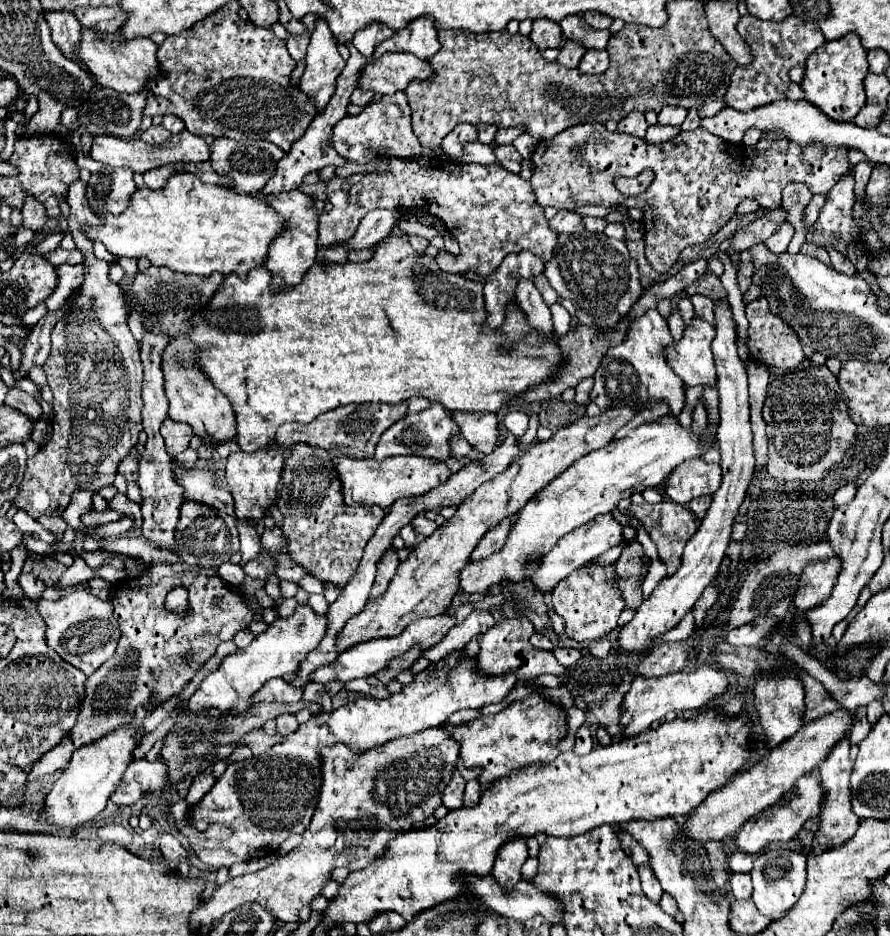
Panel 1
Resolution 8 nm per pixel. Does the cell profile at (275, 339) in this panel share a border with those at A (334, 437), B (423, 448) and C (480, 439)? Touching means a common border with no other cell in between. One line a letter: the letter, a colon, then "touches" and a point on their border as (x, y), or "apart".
A: touches (331, 410)
B: touches (441, 404)
C: touches (475, 411)

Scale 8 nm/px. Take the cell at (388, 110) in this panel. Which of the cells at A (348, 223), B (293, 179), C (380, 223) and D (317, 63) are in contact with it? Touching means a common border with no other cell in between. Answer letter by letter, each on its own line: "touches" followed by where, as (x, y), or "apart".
A: touches (401, 157)
B: touches (332, 139)
C: apart
D: apart

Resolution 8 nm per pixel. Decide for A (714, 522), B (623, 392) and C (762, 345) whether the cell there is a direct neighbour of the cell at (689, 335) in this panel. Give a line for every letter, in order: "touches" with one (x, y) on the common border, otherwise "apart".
A: touches (713, 355)
B: touches (669, 365)
C: apart

